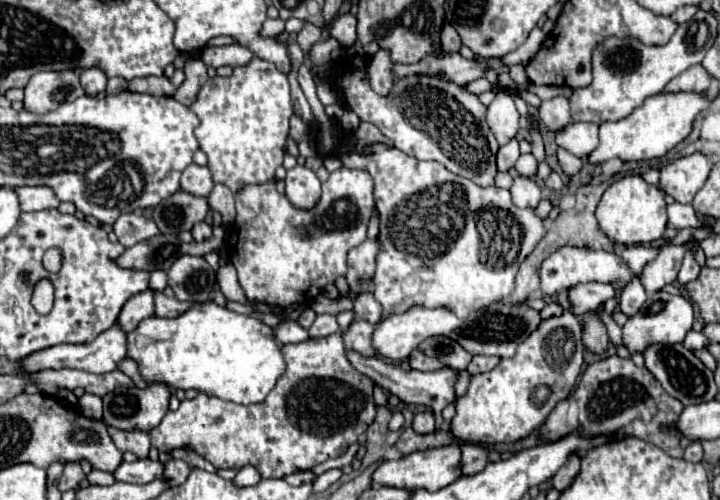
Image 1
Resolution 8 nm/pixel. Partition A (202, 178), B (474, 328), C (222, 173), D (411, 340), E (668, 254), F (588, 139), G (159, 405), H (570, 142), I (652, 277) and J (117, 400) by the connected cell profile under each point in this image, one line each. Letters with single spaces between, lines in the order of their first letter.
A
B D
C
E I
F H
G J

